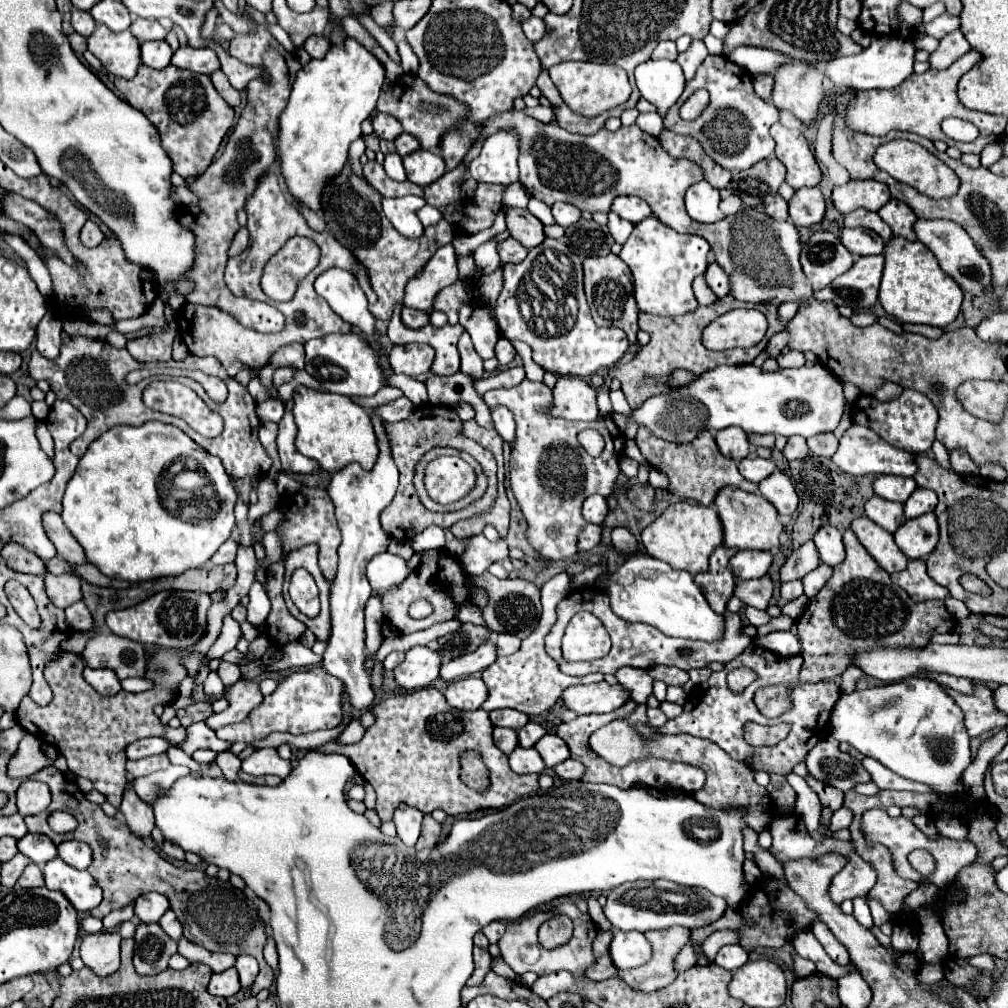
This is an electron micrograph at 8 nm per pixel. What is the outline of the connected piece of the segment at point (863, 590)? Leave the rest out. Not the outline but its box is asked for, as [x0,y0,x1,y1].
[797,530,953,682]

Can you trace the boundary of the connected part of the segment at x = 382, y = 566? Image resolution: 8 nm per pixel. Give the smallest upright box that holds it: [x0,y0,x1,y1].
[367,552,413,592]

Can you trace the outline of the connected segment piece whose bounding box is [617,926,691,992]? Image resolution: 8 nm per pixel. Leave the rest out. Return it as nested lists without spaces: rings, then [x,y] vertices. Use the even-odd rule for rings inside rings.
[[[683,926],[665,928],[665,930],[651,930],[645,934],[653,948],[653,958],[639,968],[619,970],[619,978],[623,978],[631,988],[653,992],[671,984],[677,974],[673,972],[673,960],[677,952],[691,940],[691,930]]]

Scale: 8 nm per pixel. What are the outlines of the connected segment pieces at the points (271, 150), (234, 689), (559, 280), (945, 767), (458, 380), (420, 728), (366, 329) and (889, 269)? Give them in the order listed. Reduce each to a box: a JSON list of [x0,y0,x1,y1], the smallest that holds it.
[[177,26,301,332],[205,680,263,730],[495,238,629,376],[831,678,971,816],[423,372,493,428],[319,688,539,820],[315,268,391,374],[879,238,963,328]]

